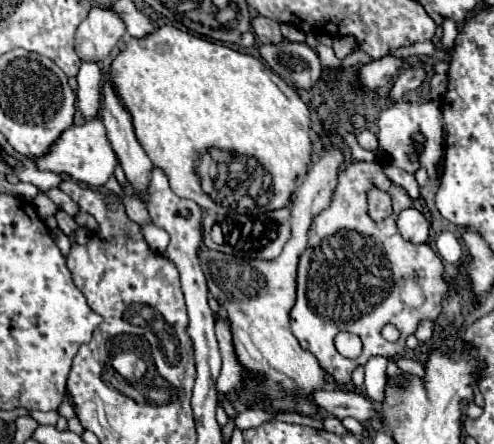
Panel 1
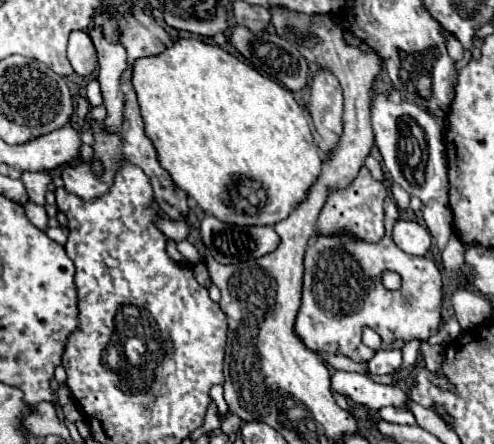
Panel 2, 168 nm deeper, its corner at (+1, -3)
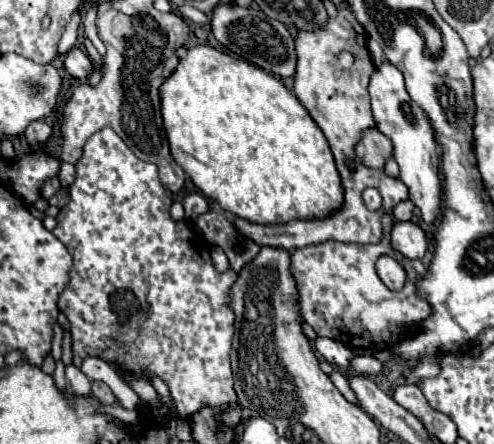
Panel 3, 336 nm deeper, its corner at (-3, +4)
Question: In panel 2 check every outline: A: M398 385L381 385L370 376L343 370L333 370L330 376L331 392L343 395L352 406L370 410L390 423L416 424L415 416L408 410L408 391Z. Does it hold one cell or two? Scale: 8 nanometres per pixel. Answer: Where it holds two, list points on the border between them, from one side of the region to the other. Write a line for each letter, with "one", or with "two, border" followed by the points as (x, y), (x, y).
A: two, border (407, 408), (394, 404), (385, 405), (376, 414)

